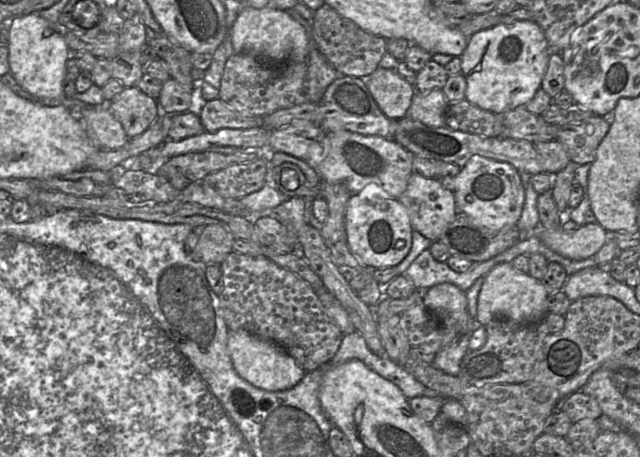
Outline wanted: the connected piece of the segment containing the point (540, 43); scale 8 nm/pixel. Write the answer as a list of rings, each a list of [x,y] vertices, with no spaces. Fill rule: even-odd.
[[[533,20],[500,24],[473,33],[460,56],[466,81],[465,99],[496,114],[525,106],[541,87],[551,53],[543,30]]]

